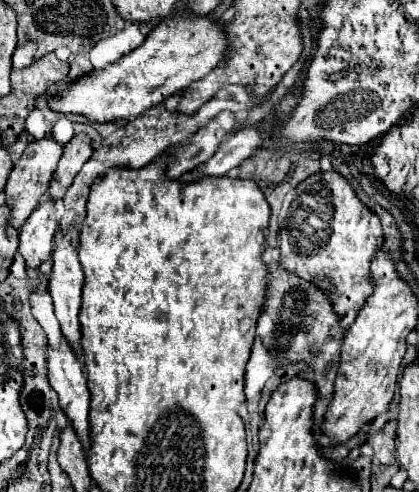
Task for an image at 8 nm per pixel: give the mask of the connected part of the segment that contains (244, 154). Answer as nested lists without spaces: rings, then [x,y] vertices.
[[[247,126],[231,134],[225,142],[221,142],[221,148],[217,148],[217,154],[209,158],[209,162],[203,162],[203,166],[193,168],[193,172],[187,172],[181,176],[181,182],[195,182],[197,178],[207,176],[225,176],[229,170],[237,168],[243,160],[247,160],[251,154],[255,154],[261,146],[263,134],[257,126]]]

